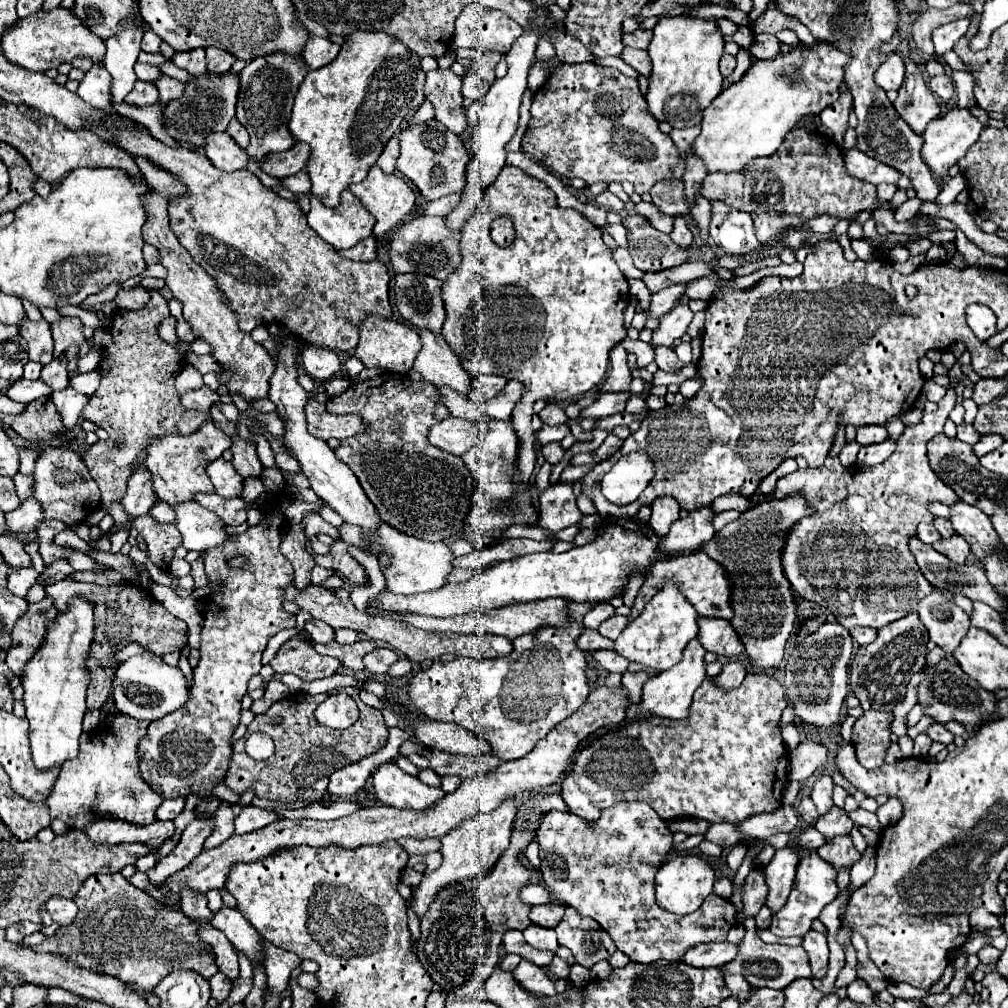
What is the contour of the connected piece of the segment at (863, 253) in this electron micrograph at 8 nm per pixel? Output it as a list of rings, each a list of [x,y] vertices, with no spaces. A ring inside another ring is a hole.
[[[852,240],[850,248],[856,252],[856,256],[860,260],[874,260],[874,256],[876,256],[876,248],[872,244],[868,244],[866,240]]]

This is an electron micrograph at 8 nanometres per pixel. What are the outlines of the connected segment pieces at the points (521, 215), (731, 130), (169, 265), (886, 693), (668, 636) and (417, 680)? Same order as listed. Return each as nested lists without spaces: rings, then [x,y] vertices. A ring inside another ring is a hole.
[[[504,166],[496,182],[486,190],[482,204],[472,212],[462,230],[462,262],[460,268],[450,274],[442,284],[442,300],[446,306],[446,322],[442,336],[460,358],[462,366],[474,376],[496,374],[526,384],[524,396],[514,408],[512,420],[520,440],[520,486],[508,504],[490,500],[480,490],[474,492],[472,512],[466,518],[466,538],[484,550],[496,544],[502,530],[510,524],[532,524],[536,522],[536,510],[528,492],[528,478],[534,470],[534,430],[532,430],[532,404],[540,398],[570,402],[580,394],[594,390],[608,372],[608,352],[626,338],[622,326],[622,312],[630,302],[628,282],[620,274],[612,250],[602,242],[600,230],[580,212],[566,210],[556,204],[556,194],[534,176],[528,176],[516,166]],[[496,218],[510,218],[516,236],[512,246],[500,248],[490,238],[490,226]]]
[[[818,42],[816,48],[804,52],[790,52],[790,54],[780,54],[772,62],[756,62],[750,66],[750,70],[744,74],[744,78],[730,88],[724,88],[720,96],[704,110],[702,118],[702,132],[700,136],[692,142],[692,154],[700,158],[708,170],[708,174],[714,172],[740,172],[744,166],[754,160],[754,158],[764,158],[772,156],[778,146],[782,144],[784,136],[792,130],[796,120],[800,120],[806,114],[818,114],[824,108],[828,108],[832,102],[836,102],[838,94],[838,84],[842,82],[844,70],[842,66],[848,62],[848,54],[834,50],[830,44]]]
[[[148,188],[142,194],[144,210],[148,214],[146,224],[142,226],[142,238],[146,244],[152,244],[158,248],[160,254],[160,264],[168,270],[164,282],[170,288],[172,296],[184,304],[184,316],[186,322],[192,326],[196,340],[204,340],[212,346],[212,358],[216,364],[222,368],[218,376],[218,382],[228,388],[228,394],[240,394],[248,404],[256,400],[268,398],[268,382],[276,370],[276,362],[270,358],[266,348],[250,338],[248,332],[242,332],[238,328],[238,318],[236,312],[228,306],[228,298],[220,294],[220,288],[216,286],[216,280],[208,276],[208,272],[196,264],[190,254],[180,246],[176,236],[172,234],[168,226],[168,212],[166,212],[166,202],[156,194],[156,190]]]
[[[908,614],[908,618],[900,618],[900,622],[892,622],[892,626],[880,628],[872,644],[860,646],[856,650],[850,668],[850,686],[864,710],[878,708],[890,712],[898,702],[904,700],[910,676],[926,662],[926,644],[928,632],[918,620],[918,614]]]
[[[666,582],[664,588],[644,606],[640,616],[636,616],[616,638],[614,650],[628,658],[630,662],[640,662],[644,666],[650,666],[658,672],[664,672],[680,662],[682,650],[686,644],[698,636],[698,614],[694,606],[680,594],[680,588],[674,586],[674,582]]]
[[[590,602],[572,604],[570,628],[556,630],[548,626],[536,634],[516,638],[508,658],[474,660],[458,656],[452,662],[434,662],[428,670],[416,672],[406,686],[408,710],[422,718],[454,722],[472,730],[482,740],[488,740],[500,760],[524,758],[538,740],[546,738],[552,728],[572,716],[588,698],[590,688],[584,676],[586,658],[576,646],[576,636],[580,636],[582,616],[590,608]]]

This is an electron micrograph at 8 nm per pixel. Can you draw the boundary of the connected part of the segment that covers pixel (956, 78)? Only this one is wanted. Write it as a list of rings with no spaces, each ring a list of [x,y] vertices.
[[[952,70],[952,80],[957,87],[958,91],[958,104],[959,108],[970,108],[972,105],[972,89],[975,82],[970,73],[966,71]]]

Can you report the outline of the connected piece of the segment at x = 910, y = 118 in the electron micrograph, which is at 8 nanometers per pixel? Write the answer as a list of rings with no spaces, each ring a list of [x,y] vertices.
[[[906,60],[906,78],[898,90],[898,98],[894,102],[896,112],[910,124],[910,128],[918,134],[924,132],[926,124],[940,116],[940,106],[930,86],[924,80],[924,72],[912,60]]]

